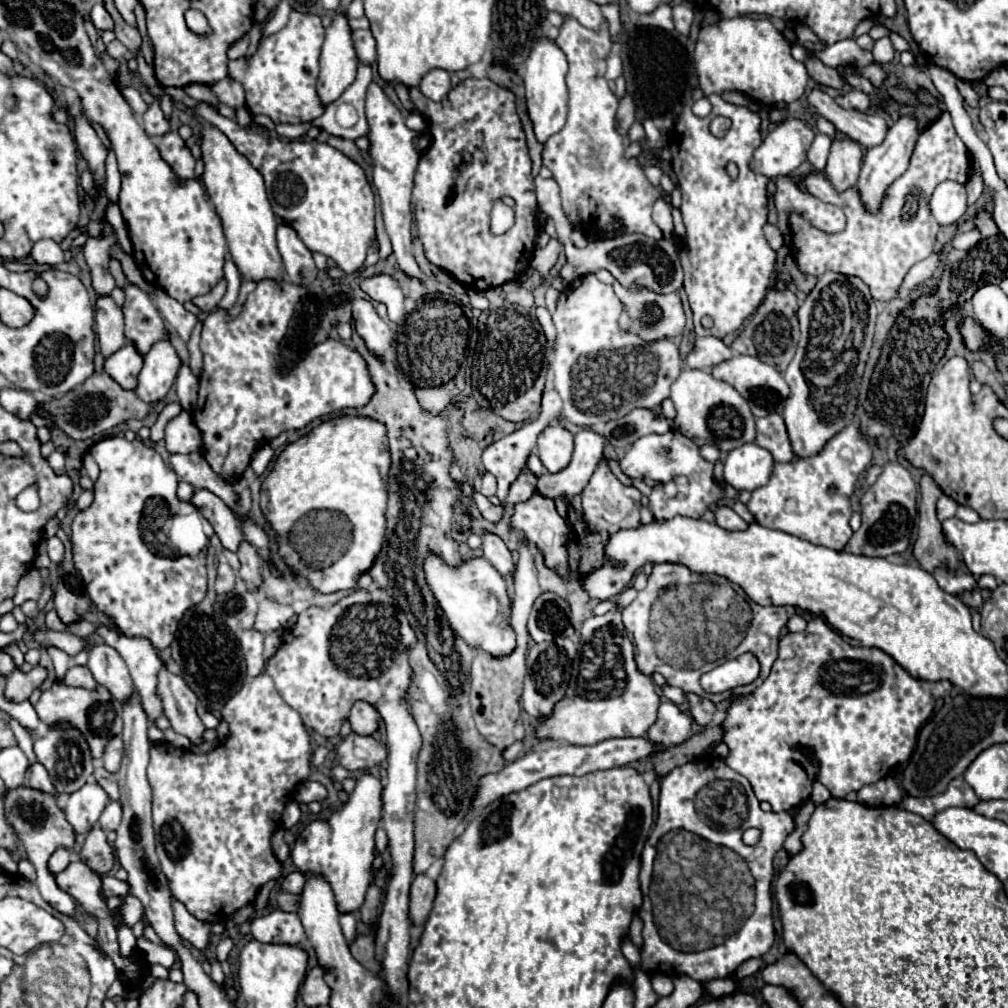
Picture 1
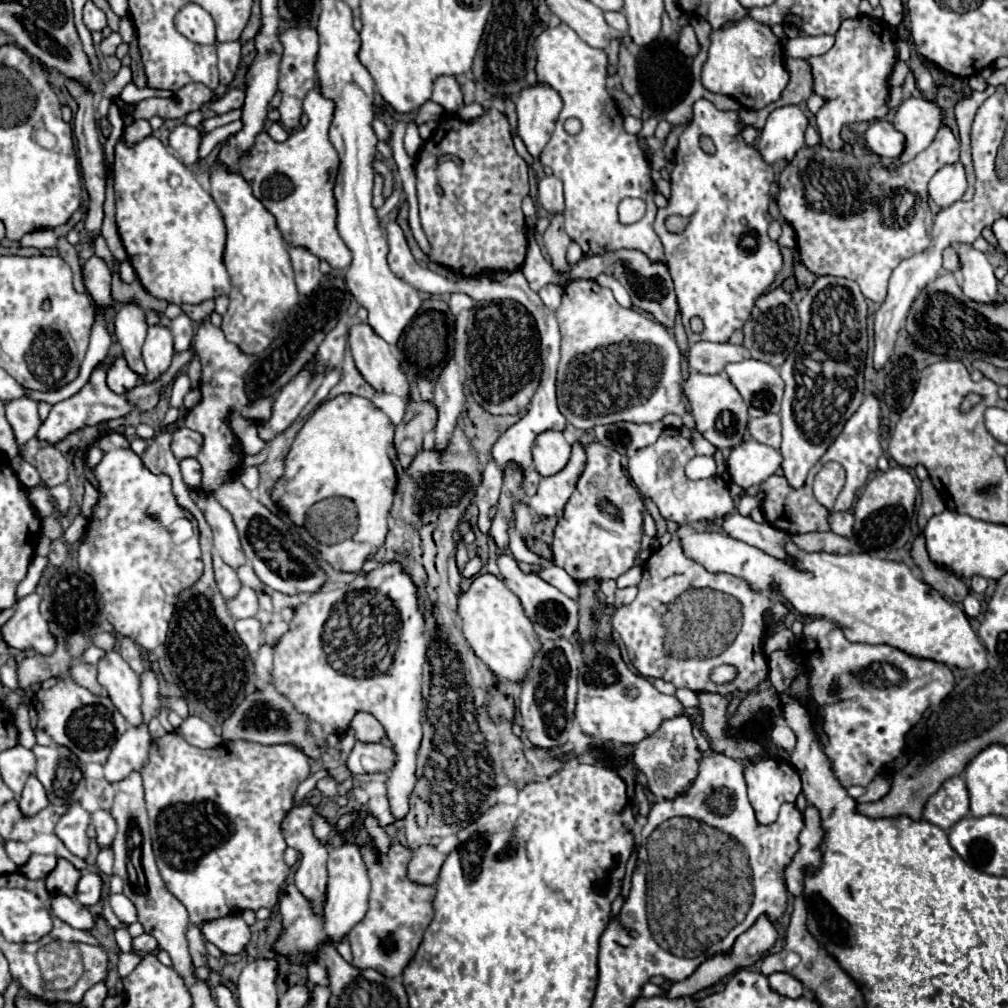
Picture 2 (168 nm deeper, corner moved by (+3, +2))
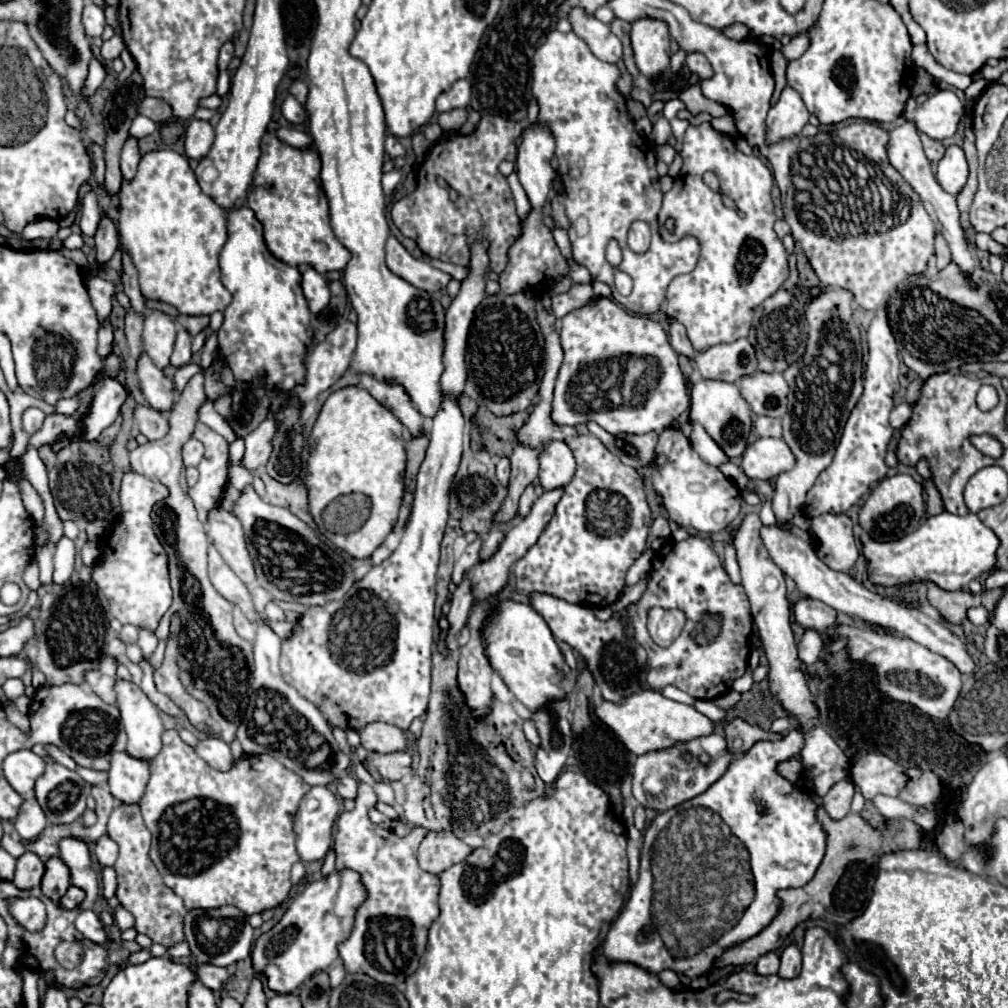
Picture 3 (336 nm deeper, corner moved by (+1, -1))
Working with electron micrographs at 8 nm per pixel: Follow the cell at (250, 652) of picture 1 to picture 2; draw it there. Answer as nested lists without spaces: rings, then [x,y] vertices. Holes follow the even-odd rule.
[[[246,618],[246,620],[236,620],[236,632],[242,638],[244,646],[248,648],[250,654],[256,654],[260,648],[260,638],[262,638],[262,626],[256,618]]]

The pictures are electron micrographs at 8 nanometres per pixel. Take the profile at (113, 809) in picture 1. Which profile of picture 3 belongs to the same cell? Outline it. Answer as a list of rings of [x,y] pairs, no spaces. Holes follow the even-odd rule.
[[[104,835],[96,845],[94,845],[94,855],[98,859],[98,863],[102,867],[112,867],[118,859],[118,845],[108,837]]]

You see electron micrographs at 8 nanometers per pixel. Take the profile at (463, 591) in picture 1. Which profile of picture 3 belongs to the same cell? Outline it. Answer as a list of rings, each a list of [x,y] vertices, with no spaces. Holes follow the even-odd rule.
[[[516,601],[498,603],[496,613],[492,613],[484,627],[484,641],[492,667],[500,673],[506,687],[520,703],[528,707],[530,713],[546,707],[550,699],[566,699],[574,691],[576,677],[570,667],[566,667],[550,627],[532,607]]]

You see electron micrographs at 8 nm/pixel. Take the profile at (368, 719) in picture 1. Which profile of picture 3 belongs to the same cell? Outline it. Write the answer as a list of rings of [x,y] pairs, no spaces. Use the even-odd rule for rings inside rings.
[[[368,723],[360,731],[362,747],[366,751],[376,751],[376,753],[396,753],[404,751],[408,737],[402,729],[390,725],[390,723]]]

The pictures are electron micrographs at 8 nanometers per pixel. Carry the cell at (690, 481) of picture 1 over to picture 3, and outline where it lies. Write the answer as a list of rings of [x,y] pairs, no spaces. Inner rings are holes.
[[[664,429],[656,451],[664,453],[668,457],[668,463],[662,469],[650,471],[652,487],[664,497],[664,507],[672,521],[676,521],[680,527],[696,529],[702,533],[716,533],[726,529],[738,517],[742,501],[740,489],[722,475],[720,467],[702,461],[680,429]]]

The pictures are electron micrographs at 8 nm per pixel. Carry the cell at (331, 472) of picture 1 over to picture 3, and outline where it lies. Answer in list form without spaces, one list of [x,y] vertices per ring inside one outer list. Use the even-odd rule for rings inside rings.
[[[348,385],[330,393],[324,401],[318,421],[314,423],[310,437],[310,459],[308,459],[308,495],[310,511],[318,527],[328,533],[336,547],[348,551],[356,559],[370,557],[392,531],[398,519],[398,509],[404,497],[404,469],[406,451],[400,433],[400,421],[386,411],[366,389]]]

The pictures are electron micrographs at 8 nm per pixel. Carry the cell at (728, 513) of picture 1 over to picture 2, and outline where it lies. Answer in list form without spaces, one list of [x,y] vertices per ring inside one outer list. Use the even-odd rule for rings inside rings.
[[[734,512],[734,514],[728,514],[724,518],[722,528],[732,538],[738,538],[738,540],[750,544],[750,546],[756,546],[756,548],[768,552],[770,556],[788,560],[788,556],[784,554],[784,548],[782,548],[782,542],[786,538],[786,532],[774,528],[768,522],[758,524],[750,516],[742,516],[742,514]]]

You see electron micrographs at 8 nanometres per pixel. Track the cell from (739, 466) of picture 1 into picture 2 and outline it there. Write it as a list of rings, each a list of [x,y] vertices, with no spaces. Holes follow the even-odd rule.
[[[746,440],[740,446],[732,448],[726,460],[730,478],[744,490],[762,484],[768,476],[778,472],[780,464],[782,464],[780,452],[756,440]]]

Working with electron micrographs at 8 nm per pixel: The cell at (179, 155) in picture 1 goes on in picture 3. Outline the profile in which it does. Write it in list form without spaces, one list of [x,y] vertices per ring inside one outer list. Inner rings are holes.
[[[192,119],[186,129],[186,155],[190,159],[202,159],[214,143],[214,127],[208,121]]]

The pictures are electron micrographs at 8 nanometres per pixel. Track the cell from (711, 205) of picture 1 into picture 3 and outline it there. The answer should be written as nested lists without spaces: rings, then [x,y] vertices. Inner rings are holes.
[[[702,123],[700,127],[690,127],[690,129],[686,131],[686,135],[684,135],[684,147],[682,147],[680,155],[684,157],[684,165],[682,165],[678,177],[674,179],[674,187],[664,195],[664,205],[662,205],[662,211],[660,211],[660,215],[658,215],[660,235],[662,235],[664,241],[670,241],[670,243],[680,241],[680,239],[686,237],[686,235],[694,235],[694,237],[700,241],[700,245],[702,245],[702,253],[700,253],[700,261],[698,261],[698,265],[696,265],[696,269],[694,269],[692,273],[678,275],[678,277],[670,283],[670,287],[668,287],[668,299],[666,299],[664,311],[666,311],[666,315],[668,315],[668,321],[672,321],[672,319],[674,319],[674,321],[680,321],[680,323],[686,327],[688,339],[692,341],[692,345],[694,345],[696,351],[706,351],[706,347],[714,347],[714,345],[718,345],[718,343],[730,343],[730,341],[736,341],[736,339],[740,339],[740,337],[748,337],[750,323],[752,323],[752,317],[754,317],[754,309],[756,309],[766,297],[772,297],[772,295],[782,287],[782,283],[788,279],[788,253],[786,253],[782,241],[778,239],[778,235],[776,235],[774,229],[772,229],[772,225],[774,225],[774,221],[776,221],[774,205],[772,205],[772,197],[770,197],[770,189],[772,189],[772,185],[774,185],[774,177],[772,177],[770,169],[768,169],[756,155],[742,155],[742,151],[736,149],[732,137],[714,131],[714,129],[710,127],[710,123]],[[706,171],[714,171],[714,173],[718,175],[718,179],[720,179],[720,193],[714,193],[714,191],[702,181],[702,175],[704,175]],[[722,195],[728,195],[728,197],[736,203],[736,209],[726,207],[726,205],[722,203]],[[666,219],[674,219],[674,231],[666,231],[666,227],[664,227]]]

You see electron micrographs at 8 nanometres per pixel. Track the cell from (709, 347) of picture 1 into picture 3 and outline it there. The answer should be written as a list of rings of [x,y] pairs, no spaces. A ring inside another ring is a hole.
[[[736,339],[732,343],[718,343],[694,359],[696,369],[704,379],[720,379],[736,383],[742,375],[754,375],[758,371],[758,359],[748,339]]]

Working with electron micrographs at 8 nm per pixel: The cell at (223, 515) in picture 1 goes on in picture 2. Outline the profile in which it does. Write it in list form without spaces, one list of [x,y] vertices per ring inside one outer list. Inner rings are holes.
[[[202,494],[196,504],[212,528],[214,548],[218,550],[222,560],[232,568],[242,566],[246,562],[246,556],[242,552],[238,532],[236,532],[230,512],[226,508],[222,508],[212,494]]]

